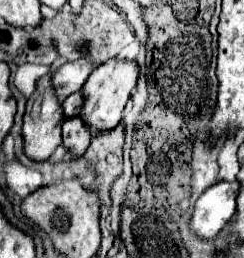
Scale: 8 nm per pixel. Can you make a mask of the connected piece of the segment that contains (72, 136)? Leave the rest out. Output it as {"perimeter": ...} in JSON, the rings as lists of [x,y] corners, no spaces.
{"perimeter":[[[71,117],[63,123],[63,145],[73,157],[81,157],[91,143],[91,131],[79,117]]]}

